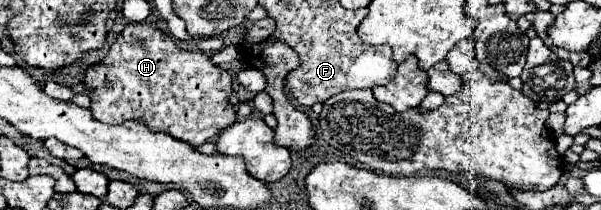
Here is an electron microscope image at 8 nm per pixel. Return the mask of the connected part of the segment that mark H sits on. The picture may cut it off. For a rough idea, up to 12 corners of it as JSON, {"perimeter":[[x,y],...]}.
{"perimeter":[[128,24],[86,72],[92,116],[192,146],[236,122],[204,52]]}

